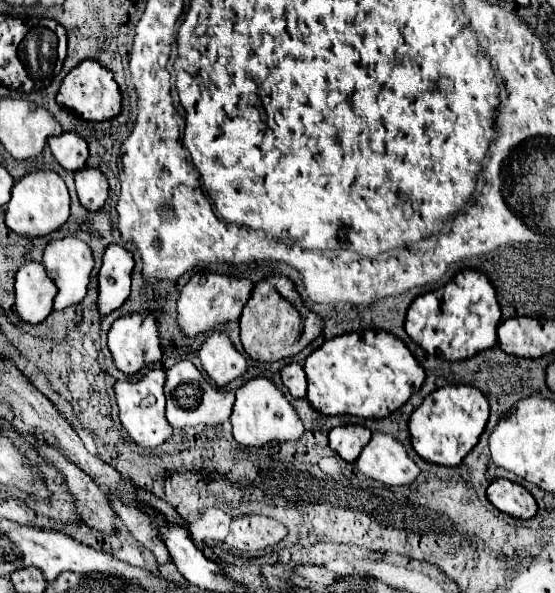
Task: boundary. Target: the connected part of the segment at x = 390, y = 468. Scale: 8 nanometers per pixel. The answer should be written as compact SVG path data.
M373 433L357 459L357 469L389 487L409 485L419 475L419 467L409 459L405 447L387 433Z

